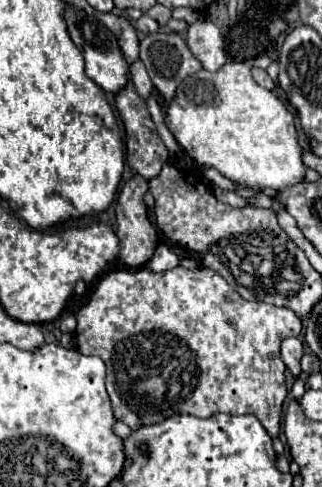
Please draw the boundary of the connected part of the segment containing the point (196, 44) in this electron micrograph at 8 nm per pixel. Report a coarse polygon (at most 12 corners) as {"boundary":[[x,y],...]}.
{"boundary":[[207,19],[189,27],[187,45],[207,71],[227,63],[225,37]]}

